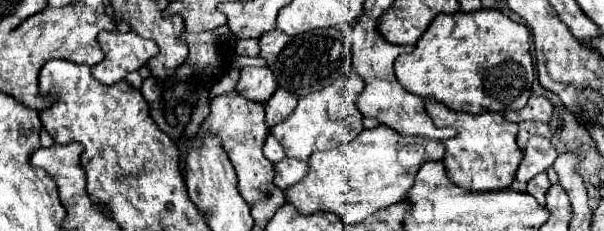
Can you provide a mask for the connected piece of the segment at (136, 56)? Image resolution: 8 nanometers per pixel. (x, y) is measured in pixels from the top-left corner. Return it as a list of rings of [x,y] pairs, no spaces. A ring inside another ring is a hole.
[[[100,32],[98,42],[106,58],[92,66],[92,74],[102,84],[116,84],[130,72],[144,66],[152,56],[158,54],[158,46],[152,40],[130,32]]]

